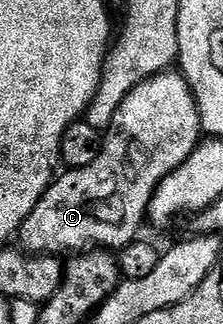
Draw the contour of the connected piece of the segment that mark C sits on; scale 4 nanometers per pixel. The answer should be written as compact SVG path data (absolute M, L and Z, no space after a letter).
M178 70L159 72L137 85L124 98L111 120L110 127L104 132L100 158L96 158L92 166L63 171L51 183L40 202L36 202L32 214L24 218L22 227L16 233L16 240L19 240L17 243L27 253L59 258L67 254L88 252L93 248L120 250L128 246L133 240L139 239L141 232L138 231L142 228L142 220L144 224L150 210L150 200L162 180L168 178L193 154L203 136L198 103L194 101L194 91L190 89L185 76Z

